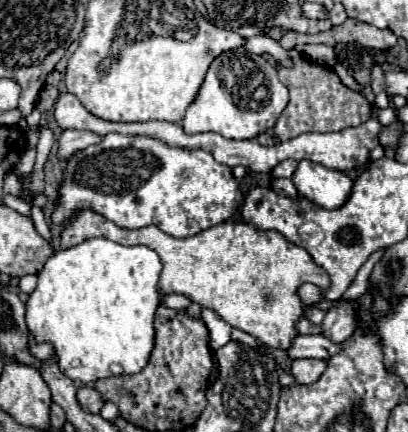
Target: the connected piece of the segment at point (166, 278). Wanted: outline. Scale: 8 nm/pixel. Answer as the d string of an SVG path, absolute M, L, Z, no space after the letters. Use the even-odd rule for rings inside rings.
M82 209L76 211L74 219L64 227L60 247L70 249L92 237L106 237L122 245L146 245L154 249L164 265L158 281L160 295L186 295L200 307L212 309L230 327L242 329L274 349L286 351L286 347L290 347L292 339L298 335L294 325L306 313L302 311L302 303L298 303L298 295L294 295L294 287L298 287L298 283L330 287L330 277L314 263L306 249L290 243L274 229L260 231L242 221L224 221L198 235L176 239L160 231L156 225L122 229L104 215L92 209ZM262 291L270 291L270 295L274 295L274 303L266 303L266 299L262 299Z

